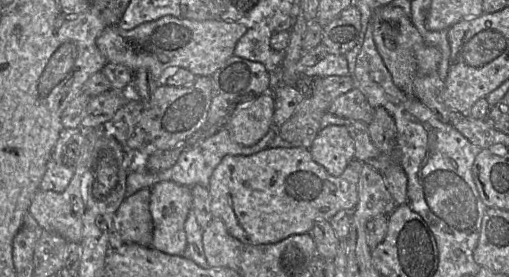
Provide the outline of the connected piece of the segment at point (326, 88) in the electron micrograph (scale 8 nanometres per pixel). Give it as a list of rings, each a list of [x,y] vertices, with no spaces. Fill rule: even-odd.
[[[352,75],[329,76],[319,80],[311,97],[305,98],[294,114],[279,129],[279,135],[291,147],[310,149],[321,130],[320,122],[333,101],[356,88]]]

